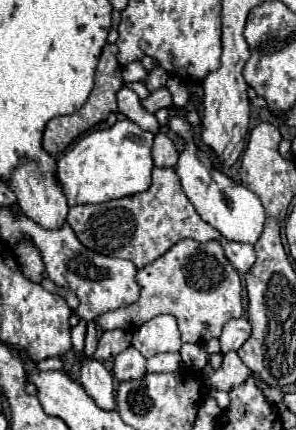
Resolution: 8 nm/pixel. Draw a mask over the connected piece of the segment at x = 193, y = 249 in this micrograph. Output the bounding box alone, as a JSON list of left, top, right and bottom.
[97,239,243,343]

